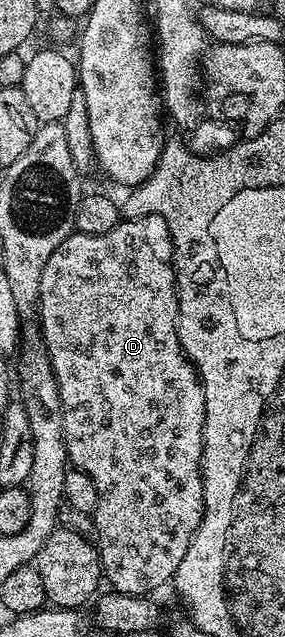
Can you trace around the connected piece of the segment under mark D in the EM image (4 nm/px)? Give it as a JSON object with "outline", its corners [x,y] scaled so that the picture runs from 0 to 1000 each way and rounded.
{"outline":[[[519,338],[432,344],[393,363],[365,369],[295,369],[270,363],[246,367],[182,394],[182,407],[154,418],[154,432],[140,432],[140,469],[126,487],[140,505],[140,534],[175,560],[196,589],[218,634],[218,675],[232,692],[232,716],[263,736],[295,739],[323,758],[337,758],[337,802],[323,808],[337,841],[344,876],[358,881],[368,911],[386,912],[382,923],[407,931],[446,931],[467,937],[512,937],[537,925],[565,918],[593,920],[611,911],[611,898],[632,890],[632,878],[660,871],[660,859],[688,840],[716,808],[716,765],[709,763],[709,684],[723,634],[709,597],[695,582],[639,548],[625,531],[625,455],[611,438],[611,418],[568,405],[540,378],[572,377],[589,367],[589,350],[561,338]]]}

